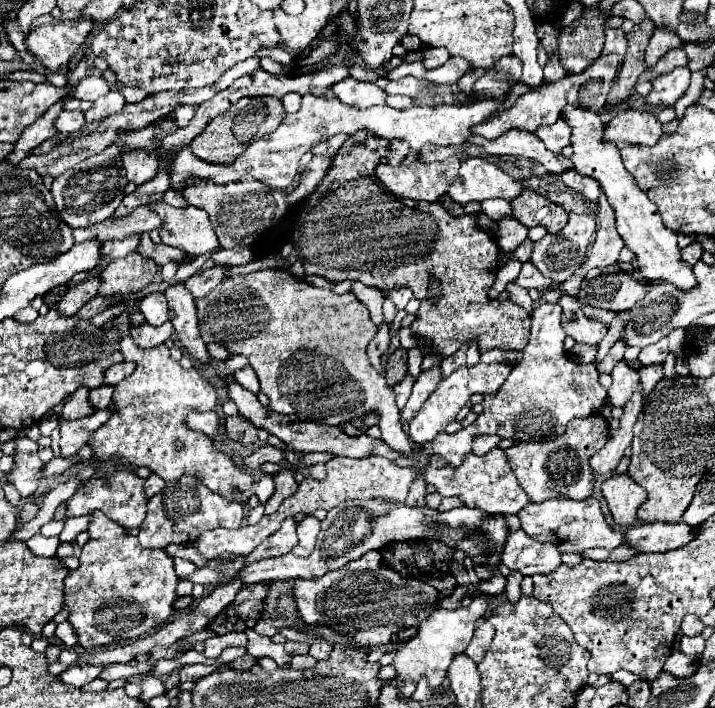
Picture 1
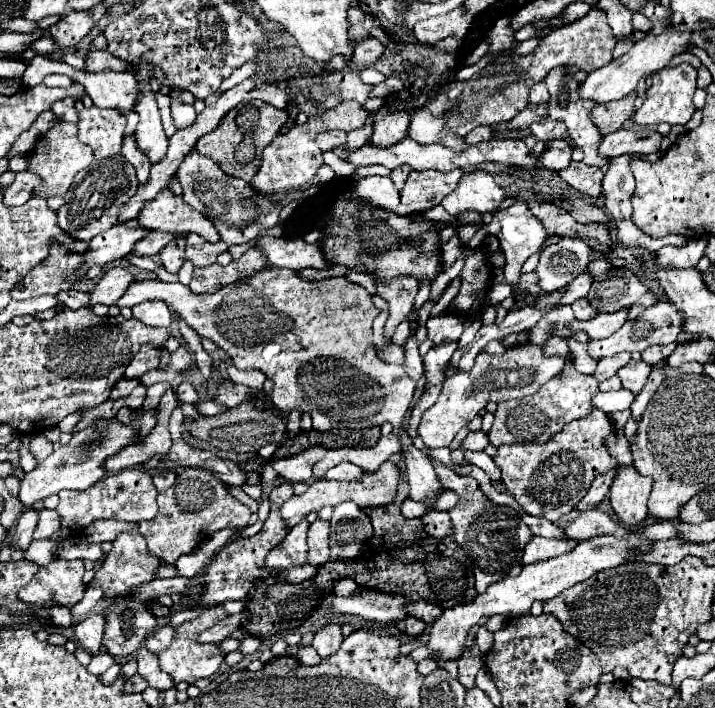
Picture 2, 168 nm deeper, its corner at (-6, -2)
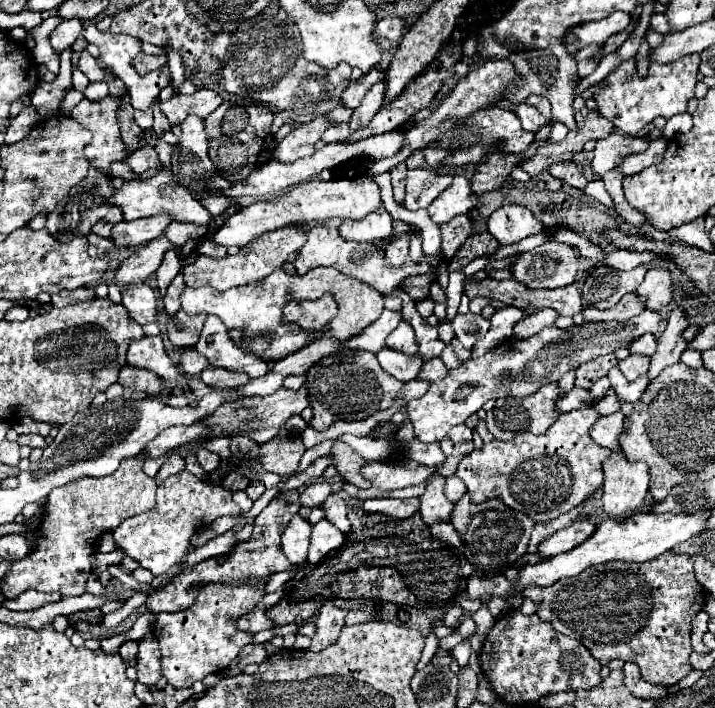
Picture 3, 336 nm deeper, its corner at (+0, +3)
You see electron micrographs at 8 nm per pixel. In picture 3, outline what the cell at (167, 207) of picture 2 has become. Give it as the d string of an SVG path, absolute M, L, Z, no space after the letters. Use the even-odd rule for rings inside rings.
M158 138L154 146L161 163L163 170L160 170L154 177L146 178L146 180L130 180L126 182L120 190L116 190L116 194L110 198L112 206L118 206L124 214L126 222L138 220L138 218L148 218L148 216L156 216L160 212L172 212L174 218L178 222L194 222L194 224L210 224L210 212L196 202L188 190L180 184L174 184L173 175L170 172L172 168L172 151L173 146Z

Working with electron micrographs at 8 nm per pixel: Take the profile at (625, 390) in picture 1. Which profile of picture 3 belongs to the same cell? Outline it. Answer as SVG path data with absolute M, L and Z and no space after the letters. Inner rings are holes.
M630 354L626 360L618 362L618 368L622 370L622 374L626 376L626 380L636 380L638 376L646 374L648 370L648 364L650 364L650 356L644 356L644 354Z

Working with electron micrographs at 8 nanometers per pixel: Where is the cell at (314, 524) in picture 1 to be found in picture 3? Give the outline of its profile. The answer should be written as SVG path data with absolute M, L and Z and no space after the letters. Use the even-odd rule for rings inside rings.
M326 518L312 526L312 538L310 538L310 552L308 562L318 564L328 552L340 548L344 542L344 534Z

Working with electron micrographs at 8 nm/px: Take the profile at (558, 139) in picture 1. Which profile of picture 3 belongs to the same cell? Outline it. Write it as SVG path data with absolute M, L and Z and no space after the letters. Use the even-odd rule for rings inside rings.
M520 104L520 106L516 108L516 114L518 114L520 122L522 122L522 128L528 130L528 132L536 132L536 130L542 128L544 124L548 124L546 118L544 118L534 106L528 106L528 104Z

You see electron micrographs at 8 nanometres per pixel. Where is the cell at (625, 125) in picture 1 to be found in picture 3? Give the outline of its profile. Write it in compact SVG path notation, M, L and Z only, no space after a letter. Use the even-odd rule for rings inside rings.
M612 132L606 140L596 142L590 168L594 174L602 176L604 172L616 168L618 162L622 162L622 158L644 152L646 148L648 148L648 140L644 136L626 136Z

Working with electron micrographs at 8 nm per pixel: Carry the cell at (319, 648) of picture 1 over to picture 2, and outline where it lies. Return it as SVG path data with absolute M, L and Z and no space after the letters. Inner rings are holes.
M326 625L324 629L320 629L314 635L312 647L318 651L320 657L328 657L328 655L334 655L338 651L342 641L344 641L344 637L340 633L340 625Z

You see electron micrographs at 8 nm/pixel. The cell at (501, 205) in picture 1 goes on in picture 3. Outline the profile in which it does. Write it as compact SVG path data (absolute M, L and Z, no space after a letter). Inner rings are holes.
M510 204L510 206L498 208L490 216L488 230L500 244L514 244L526 236L540 232L542 224L534 218L534 214L528 208Z

